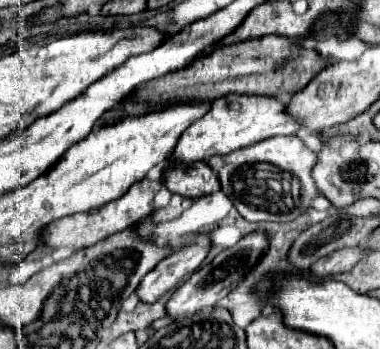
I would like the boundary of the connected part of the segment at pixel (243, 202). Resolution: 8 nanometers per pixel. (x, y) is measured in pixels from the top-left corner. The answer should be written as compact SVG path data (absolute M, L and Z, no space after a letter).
M274 136L226 156L212 156L208 166L216 170L222 192L248 222L292 222L310 208L316 196L320 196L312 182L316 152L308 150L298 136Z

